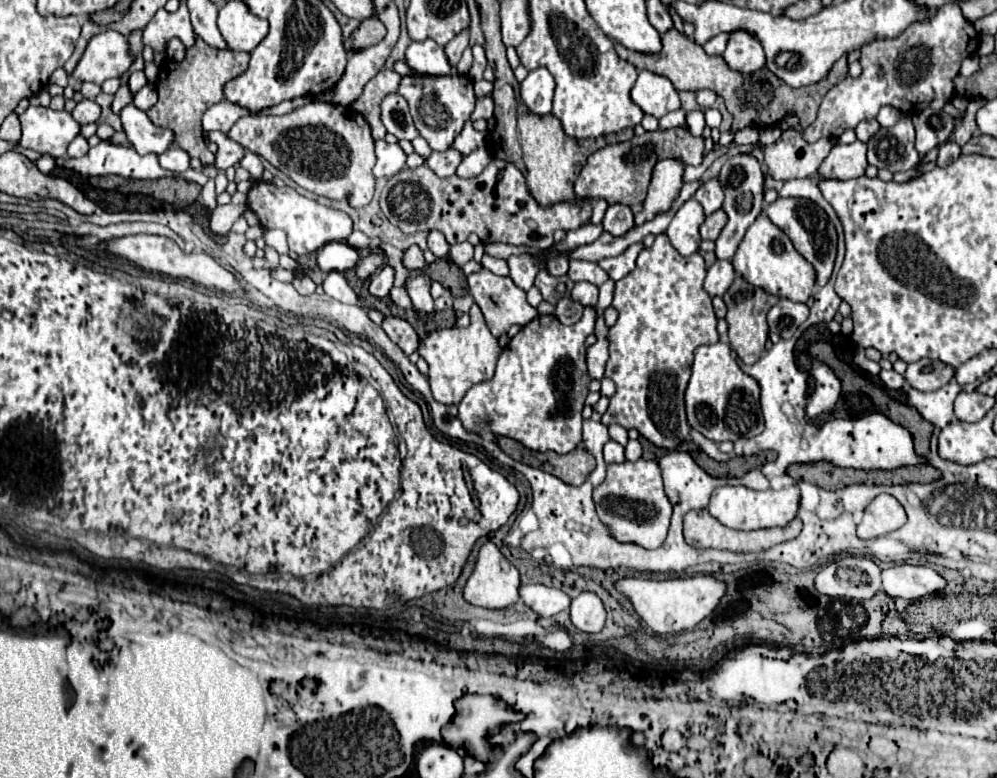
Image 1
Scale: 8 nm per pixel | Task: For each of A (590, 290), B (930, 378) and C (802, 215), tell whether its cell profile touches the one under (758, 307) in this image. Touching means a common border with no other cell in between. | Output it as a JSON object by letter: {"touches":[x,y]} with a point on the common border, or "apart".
{"A":"apart","B":"apart","C":"apart"}

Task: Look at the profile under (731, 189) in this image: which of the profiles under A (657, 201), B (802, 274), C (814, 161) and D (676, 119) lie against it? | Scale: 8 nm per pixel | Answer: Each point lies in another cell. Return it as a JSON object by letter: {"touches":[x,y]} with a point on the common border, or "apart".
{"A":"apart","B":{"touches":[744,235]},"C":{"touches":[763,168]},"D":"apart"}

